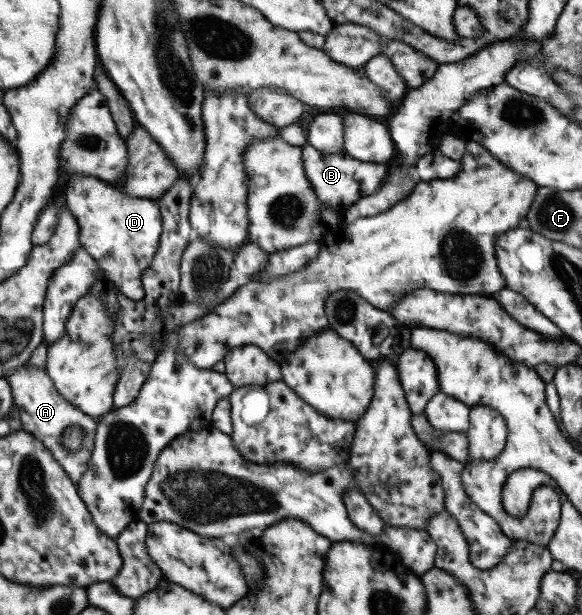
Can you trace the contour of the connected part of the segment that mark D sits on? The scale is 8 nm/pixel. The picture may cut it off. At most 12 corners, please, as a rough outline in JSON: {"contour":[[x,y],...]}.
{"contour":[[90,175],[62,194],[80,246],[124,297],[158,248],[155,200]]}

